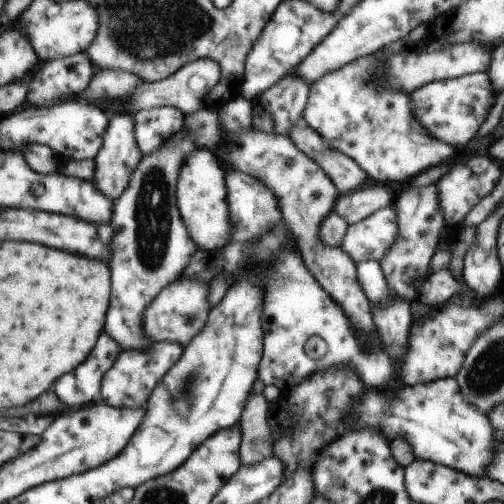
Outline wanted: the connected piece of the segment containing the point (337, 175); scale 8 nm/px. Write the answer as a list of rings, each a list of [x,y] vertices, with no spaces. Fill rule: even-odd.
[[[302,118],[290,129],[289,137],[306,156],[309,156],[336,185],[340,194],[349,193],[354,188],[362,186],[367,174],[352,158],[344,153],[336,152],[317,133],[314,132]]]

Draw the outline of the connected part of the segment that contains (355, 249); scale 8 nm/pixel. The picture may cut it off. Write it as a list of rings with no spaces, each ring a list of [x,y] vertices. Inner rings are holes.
[[[392,205],[348,225],[340,247],[356,264],[374,260],[380,262],[395,241],[397,232],[397,216]]]

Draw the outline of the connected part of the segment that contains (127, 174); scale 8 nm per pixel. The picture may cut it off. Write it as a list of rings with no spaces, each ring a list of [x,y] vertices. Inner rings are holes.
[[[126,114],[110,115],[102,146],[93,158],[95,164],[93,183],[95,187],[116,204],[116,200],[120,199],[130,186],[132,176],[138,170],[142,158],[143,154],[135,136],[133,117]]]

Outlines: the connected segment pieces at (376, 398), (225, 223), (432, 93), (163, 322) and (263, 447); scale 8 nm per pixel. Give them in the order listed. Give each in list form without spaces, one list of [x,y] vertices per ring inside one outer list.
[[[454,378],[406,386],[394,400],[382,396],[382,390],[365,393],[358,404],[356,428],[368,424],[384,428],[390,440],[404,436],[412,444],[416,458],[440,462],[470,476],[484,476],[484,468],[492,462],[495,438],[489,418],[474,410],[474,406],[462,396]]]
[[[208,148],[196,150],[187,157],[181,169],[177,184],[179,211],[186,222],[188,232],[198,248],[220,250],[232,241],[232,216],[229,211],[227,182],[224,182],[226,169],[218,164]]]
[[[468,74],[432,82],[414,91],[412,94],[414,112],[421,126],[432,132],[438,140],[443,140],[456,148],[466,147],[478,133],[478,128],[483,126],[495,103],[495,92],[488,74]]]
[[[180,278],[164,287],[142,315],[143,334],[152,343],[168,341],[182,346],[190,343],[205,327],[206,312],[211,312],[206,300],[207,295],[208,286],[193,279]]]
[[[253,392],[247,399],[246,410],[238,425],[242,430],[242,464],[250,466],[272,456],[272,432],[268,426],[270,404],[264,395]]]

